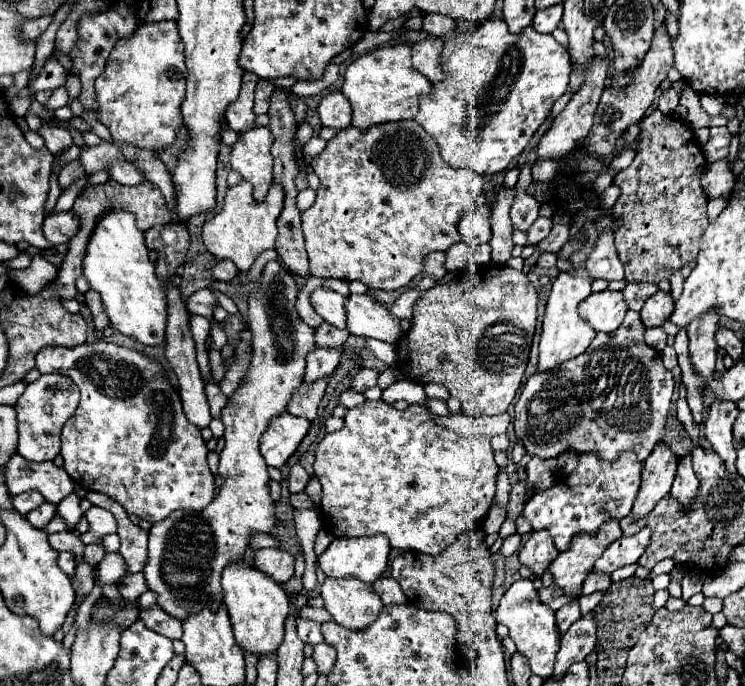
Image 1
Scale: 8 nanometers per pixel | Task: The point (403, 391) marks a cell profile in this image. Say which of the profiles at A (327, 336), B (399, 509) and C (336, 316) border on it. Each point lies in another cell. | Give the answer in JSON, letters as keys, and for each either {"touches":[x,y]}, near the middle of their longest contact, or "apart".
{"A":"apart","B":{"touches":[385,402]},"C":"apart"}

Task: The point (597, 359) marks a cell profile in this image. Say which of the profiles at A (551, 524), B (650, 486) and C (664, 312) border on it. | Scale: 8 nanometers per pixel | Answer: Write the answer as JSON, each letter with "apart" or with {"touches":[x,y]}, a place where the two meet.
{"A":{"touches":[616,458]},"B":{"touches":[652,450]},"C":{"touches":[641,319]}}

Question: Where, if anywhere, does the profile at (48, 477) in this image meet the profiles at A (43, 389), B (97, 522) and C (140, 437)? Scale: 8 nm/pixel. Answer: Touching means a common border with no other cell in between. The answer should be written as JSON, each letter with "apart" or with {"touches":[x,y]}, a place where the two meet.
{"A":{"touches":[32,460]},"B":"apart","C":{"touches":[69,475]}}

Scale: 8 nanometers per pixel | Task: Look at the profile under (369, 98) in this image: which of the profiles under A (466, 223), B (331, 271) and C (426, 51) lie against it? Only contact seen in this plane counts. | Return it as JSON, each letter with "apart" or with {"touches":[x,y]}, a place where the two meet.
{"A":"apart","B":{"touches":[380,124]},"C":{"touches":[416,68]}}

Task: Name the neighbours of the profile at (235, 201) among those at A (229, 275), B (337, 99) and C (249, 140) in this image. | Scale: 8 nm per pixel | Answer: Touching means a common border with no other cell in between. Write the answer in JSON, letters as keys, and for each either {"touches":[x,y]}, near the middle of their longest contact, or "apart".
{"A":{"touches":[231,262]},"B":"apart","C":{"touches":[252,191]}}

